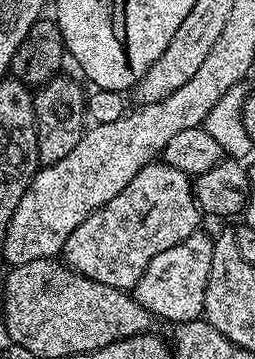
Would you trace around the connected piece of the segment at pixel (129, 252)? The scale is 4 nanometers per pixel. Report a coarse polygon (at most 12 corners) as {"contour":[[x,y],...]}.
{"contour":[[147,164],[65,242],[72,272],[134,289],[200,227],[190,175]]}

